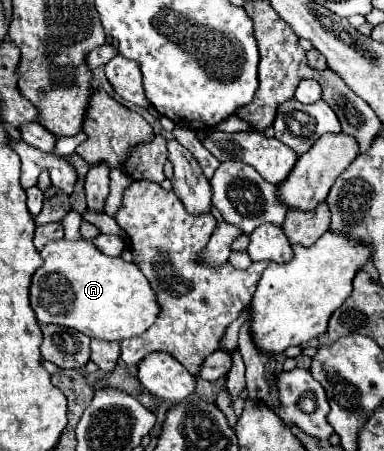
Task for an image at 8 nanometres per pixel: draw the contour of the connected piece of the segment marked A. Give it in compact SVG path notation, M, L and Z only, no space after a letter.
M87 240L49 242L41 250L41 254L45 262L41 268L37 268L31 280L31 306L41 324L59 324L79 330L89 338L101 338L105 342L121 342L127 338L141 336L159 318L161 306L157 302L157 294L151 288L149 280L133 262L105 256L93 242Z

